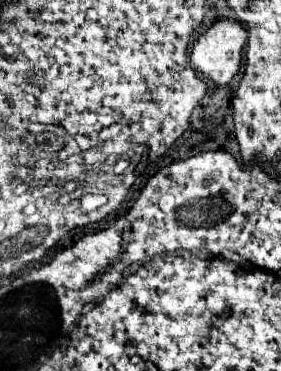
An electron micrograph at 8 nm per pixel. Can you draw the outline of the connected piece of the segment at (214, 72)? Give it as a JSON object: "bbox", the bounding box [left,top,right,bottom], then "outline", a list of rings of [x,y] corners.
{"bbox":[190,18,248,86],"outline":[[[218,18],[192,46],[192,54],[190,54],[192,66],[196,70],[200,70],[204,76],[212,78],[218,86],[226,86],[238,74],[238,68],[242,62],[242,48],[246,44],[246,40],[248,40],[248,32],[238,20]]]}

